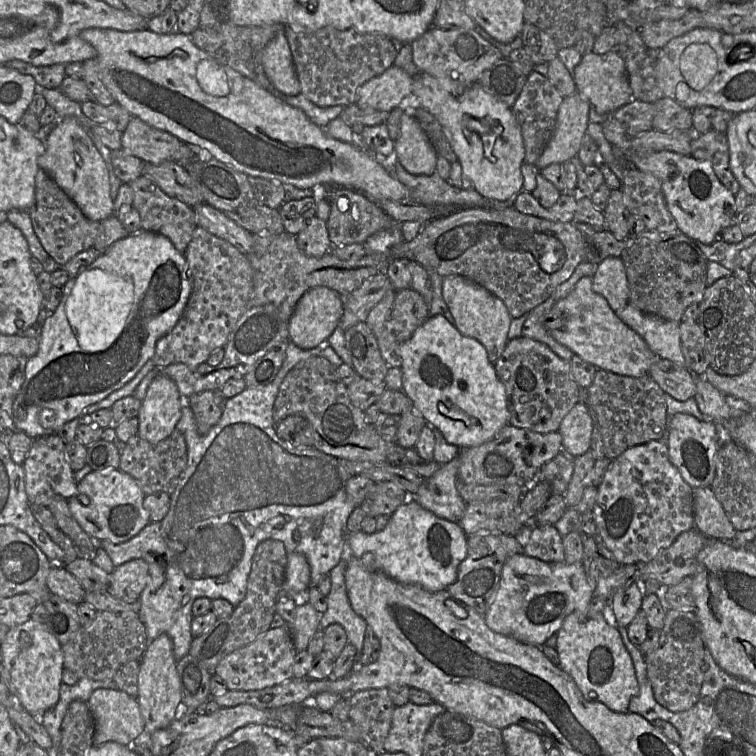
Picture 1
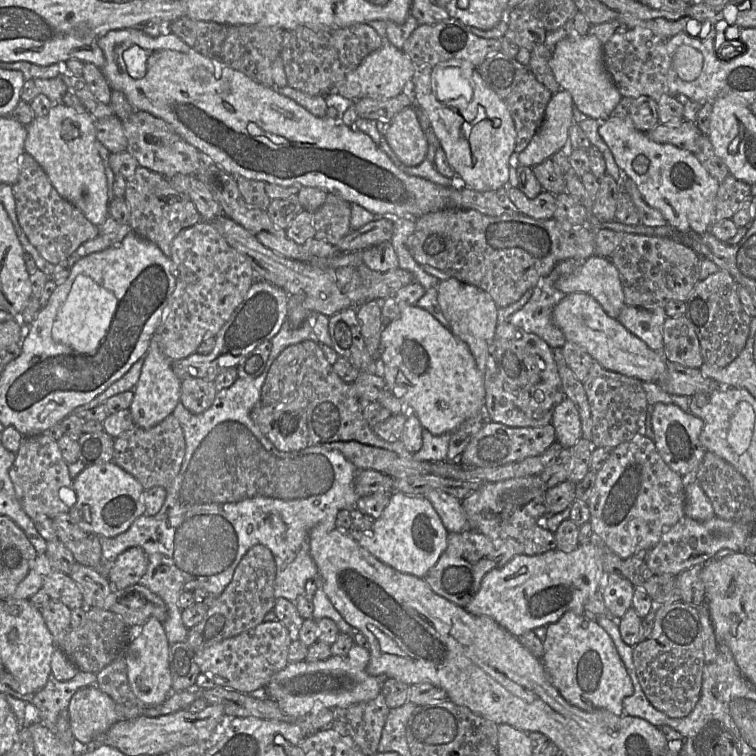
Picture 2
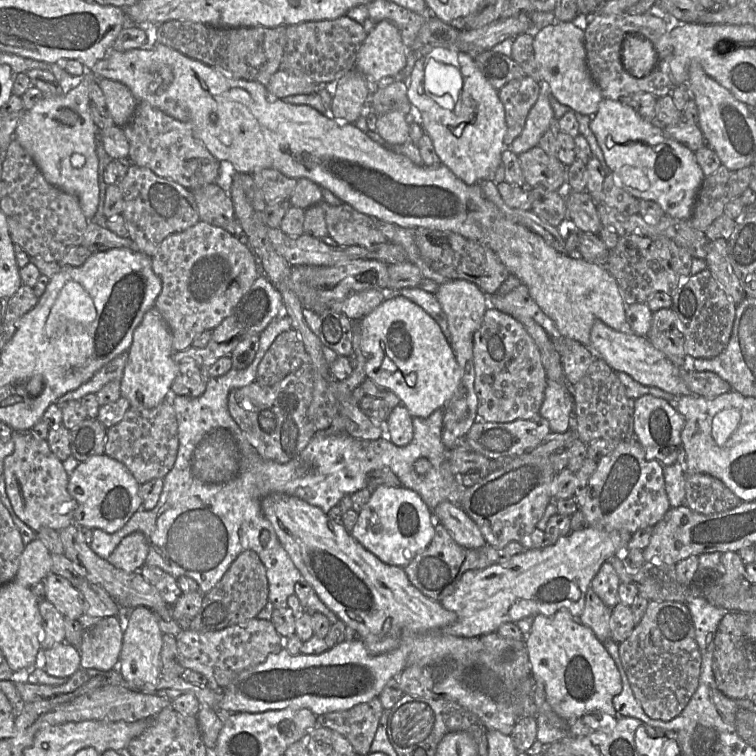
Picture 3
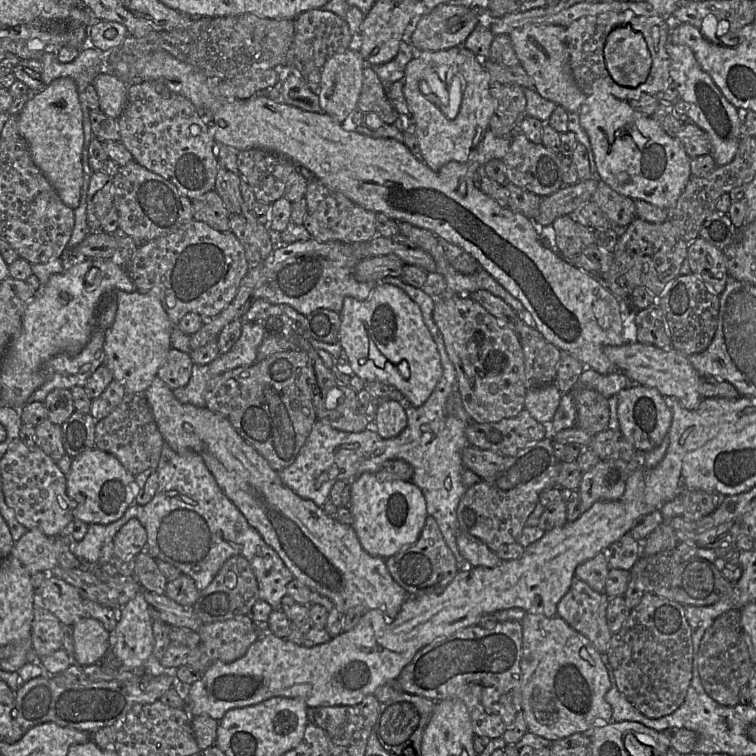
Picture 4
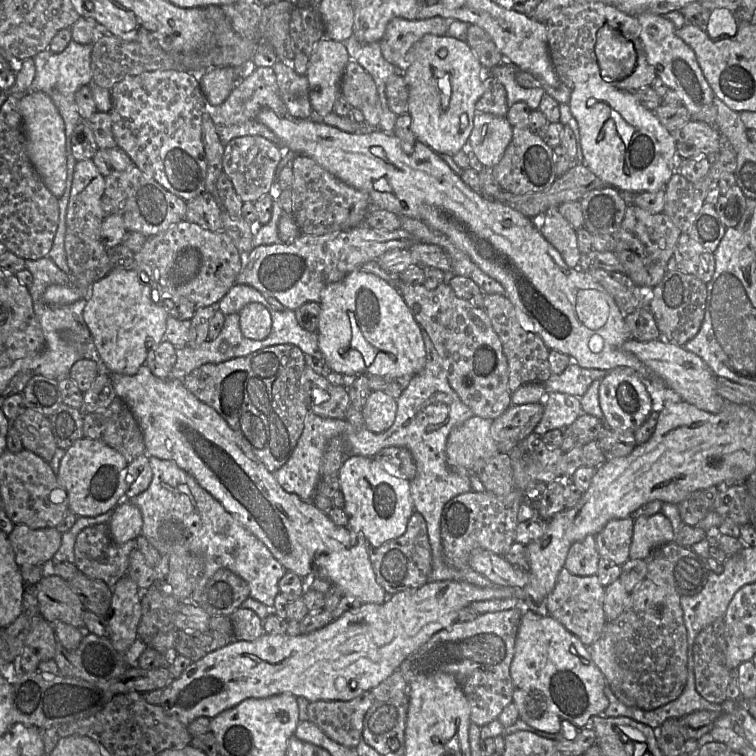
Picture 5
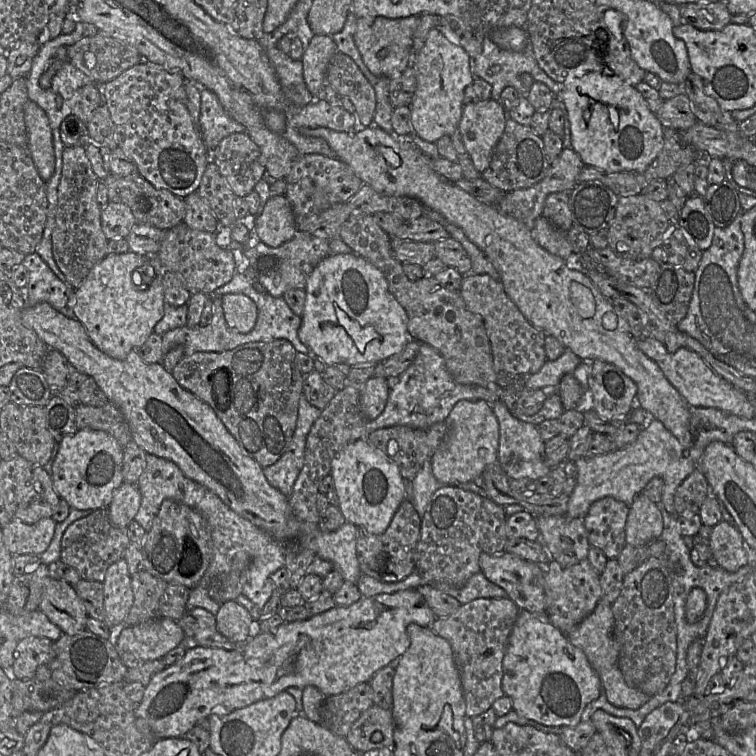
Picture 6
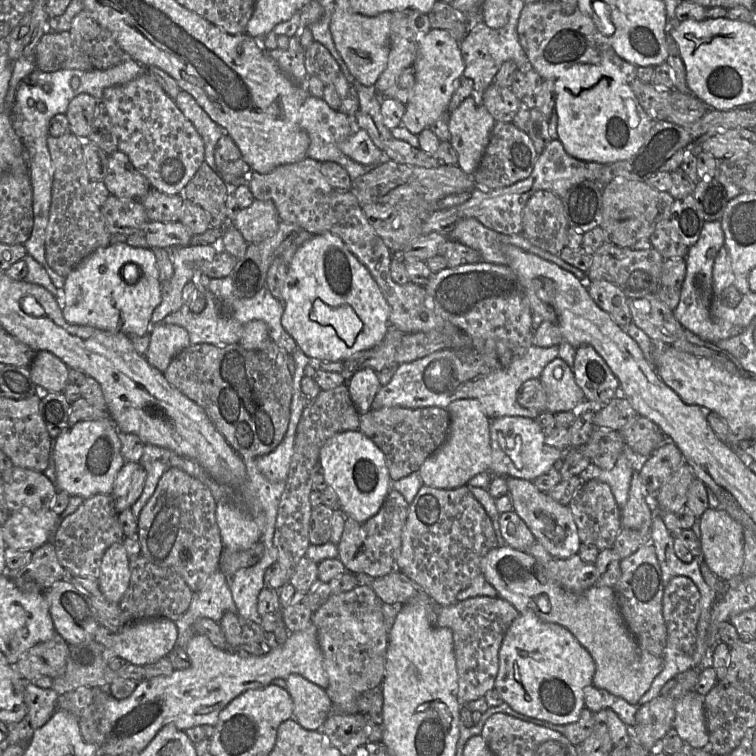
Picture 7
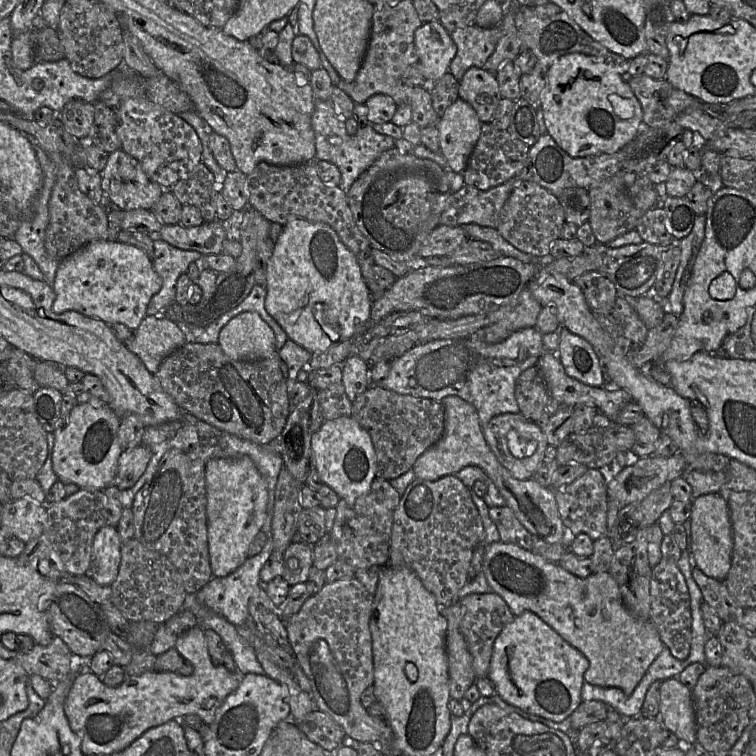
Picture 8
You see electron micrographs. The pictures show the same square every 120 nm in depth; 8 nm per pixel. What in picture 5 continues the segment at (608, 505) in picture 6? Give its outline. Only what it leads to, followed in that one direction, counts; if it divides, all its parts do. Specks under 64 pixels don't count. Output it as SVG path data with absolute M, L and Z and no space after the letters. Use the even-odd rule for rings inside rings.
M632 517L611 520L594 536L600 557L620 567L629 559L633 521Z

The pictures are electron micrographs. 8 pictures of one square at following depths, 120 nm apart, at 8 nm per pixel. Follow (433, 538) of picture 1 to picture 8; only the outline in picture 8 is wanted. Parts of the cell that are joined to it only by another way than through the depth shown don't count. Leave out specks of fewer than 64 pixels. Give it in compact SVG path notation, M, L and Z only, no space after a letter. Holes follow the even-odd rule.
M352 416L324 421L311 440L312 469L340 499L353 505L376 479L376 453L369 433Z

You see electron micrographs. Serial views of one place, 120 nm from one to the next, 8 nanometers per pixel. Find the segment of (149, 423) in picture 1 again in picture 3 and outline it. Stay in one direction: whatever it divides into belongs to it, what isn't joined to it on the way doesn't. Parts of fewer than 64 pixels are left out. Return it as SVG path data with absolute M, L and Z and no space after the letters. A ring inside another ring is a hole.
M156 308L149 310L141 324L133 334L133 341L126 356L126 365L120 379L121 397L124 397L132 408L153 409L168 401L171 385L177 375L177 364L173 361L174 354L171 331Z

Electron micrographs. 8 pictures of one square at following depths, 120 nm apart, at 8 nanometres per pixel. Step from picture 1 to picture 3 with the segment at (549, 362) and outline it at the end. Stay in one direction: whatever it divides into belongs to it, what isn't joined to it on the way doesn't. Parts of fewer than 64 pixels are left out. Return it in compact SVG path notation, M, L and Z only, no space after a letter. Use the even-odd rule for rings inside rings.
M488 308L473 337L473 362L477 421L507 423L539 416L548 379L537 346L517 319Z

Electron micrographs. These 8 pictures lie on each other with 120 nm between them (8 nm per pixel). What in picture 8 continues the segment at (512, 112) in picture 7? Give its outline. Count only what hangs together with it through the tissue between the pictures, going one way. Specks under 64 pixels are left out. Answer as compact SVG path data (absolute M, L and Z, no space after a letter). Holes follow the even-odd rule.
M471 67L459 82L459 98L475 109L482 123L490 123L502 99L495 74L485 68Z

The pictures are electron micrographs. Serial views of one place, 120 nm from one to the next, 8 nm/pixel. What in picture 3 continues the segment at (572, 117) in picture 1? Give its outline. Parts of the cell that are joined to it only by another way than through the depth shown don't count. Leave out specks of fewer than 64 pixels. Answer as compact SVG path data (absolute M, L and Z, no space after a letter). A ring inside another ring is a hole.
M544 82L541 84L541 93L527 116L521 134L508 147L516 155L538 146L540 138L548 129L556 129L556 120L549 100L550 92Z

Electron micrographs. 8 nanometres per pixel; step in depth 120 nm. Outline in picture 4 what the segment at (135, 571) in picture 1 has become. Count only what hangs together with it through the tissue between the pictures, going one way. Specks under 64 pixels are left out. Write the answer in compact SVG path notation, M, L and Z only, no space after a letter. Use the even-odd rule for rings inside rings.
M137 518L128 520L115 534L114 553L121 560L132 559L146 550L147 533Z

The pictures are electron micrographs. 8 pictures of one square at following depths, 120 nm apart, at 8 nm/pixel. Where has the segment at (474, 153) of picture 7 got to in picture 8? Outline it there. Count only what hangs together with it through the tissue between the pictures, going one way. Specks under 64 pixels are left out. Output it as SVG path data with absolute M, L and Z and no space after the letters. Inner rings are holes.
M458 98L437 123L439 131L440 152L448 162L448 168L457 173L462 173L481 135L482 122L475 109L463 99Z

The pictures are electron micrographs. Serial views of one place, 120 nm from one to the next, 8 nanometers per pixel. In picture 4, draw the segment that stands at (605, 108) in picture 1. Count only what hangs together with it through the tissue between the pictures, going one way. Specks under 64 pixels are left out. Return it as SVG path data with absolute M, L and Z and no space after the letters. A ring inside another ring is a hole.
M529 24L513 29L508 35L520 65L535 84L534 89L567 111L578 112L586 96L576 84L570 70L565 27L554 24Z

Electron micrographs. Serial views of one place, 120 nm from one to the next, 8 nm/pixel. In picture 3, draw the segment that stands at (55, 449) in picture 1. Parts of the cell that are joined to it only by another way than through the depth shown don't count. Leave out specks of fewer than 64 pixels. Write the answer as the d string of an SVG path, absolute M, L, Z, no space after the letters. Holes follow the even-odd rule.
M13 431L14 450L4 460L4 478L7 496L16 516L36 533L43 527L59 531L73 523L77 504L69 495L67 486L69 475L62 462L53 454L47 441L33 438L29 433Z

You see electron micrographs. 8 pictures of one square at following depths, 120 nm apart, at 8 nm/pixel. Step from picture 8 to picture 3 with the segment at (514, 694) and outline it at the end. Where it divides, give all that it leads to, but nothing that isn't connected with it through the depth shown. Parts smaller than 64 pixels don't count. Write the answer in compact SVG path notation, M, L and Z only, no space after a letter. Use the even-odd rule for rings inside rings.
M561 610L551 616L533 616L532 627L524 643L533 684L541 689L547 703L568 725L568 730L560 730L536 720L539 742L547 747L567 737L586 736L597 730L595 722L601 722L601 715L617 717L613 698L622 691L619 670L604 643L569 611Z

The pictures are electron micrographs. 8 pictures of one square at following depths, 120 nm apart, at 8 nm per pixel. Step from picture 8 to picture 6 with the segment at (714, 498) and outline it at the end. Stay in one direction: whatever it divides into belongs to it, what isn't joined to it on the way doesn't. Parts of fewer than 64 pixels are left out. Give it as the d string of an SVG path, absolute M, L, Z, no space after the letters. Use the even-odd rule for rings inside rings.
M722 520L712 527L709 536L714 564L729 572L736 572L750 564L750 552L732 522Z

